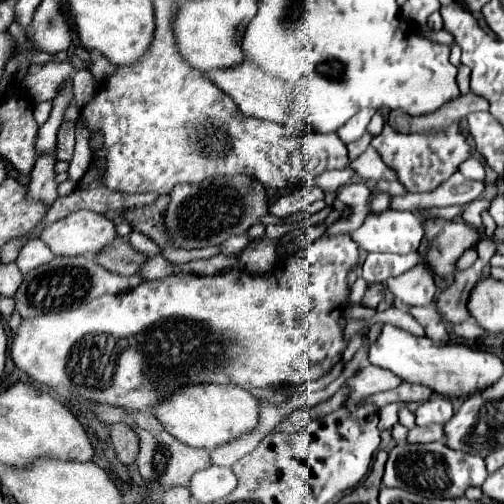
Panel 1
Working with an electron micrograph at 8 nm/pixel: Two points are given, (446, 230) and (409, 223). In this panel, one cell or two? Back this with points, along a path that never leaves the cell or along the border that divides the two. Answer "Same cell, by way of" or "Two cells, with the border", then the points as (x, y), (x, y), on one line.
Two cells, with the border (415, 212), (415, 214), (419, 215), (419, 218), (422, 218), (423, 226), (425, 227), (425, 239), (422, 241), (421, 247), (419, 248), (419, 252)

